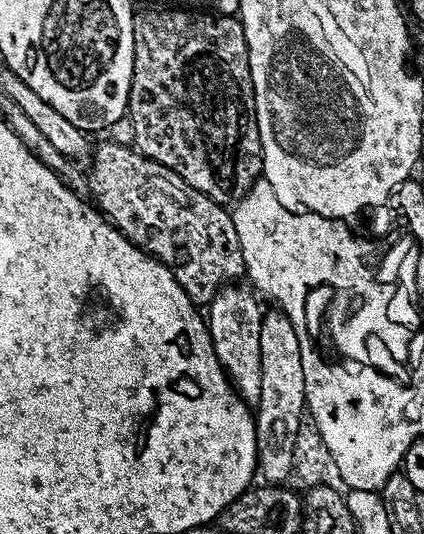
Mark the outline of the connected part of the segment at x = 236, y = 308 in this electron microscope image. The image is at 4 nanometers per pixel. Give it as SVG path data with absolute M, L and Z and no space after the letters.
M240 284L221 286L220 291L214 295L211 302L207 303L206 321L214 344L214 352L222 364L222 368L228 373L228 379L235 386L236 393L245 402L255 404L259 402L262 392L262 348L260 348L260 342L264 310L262 305L260 306L261 299L247 285L244 285L245 287L236 285Z

